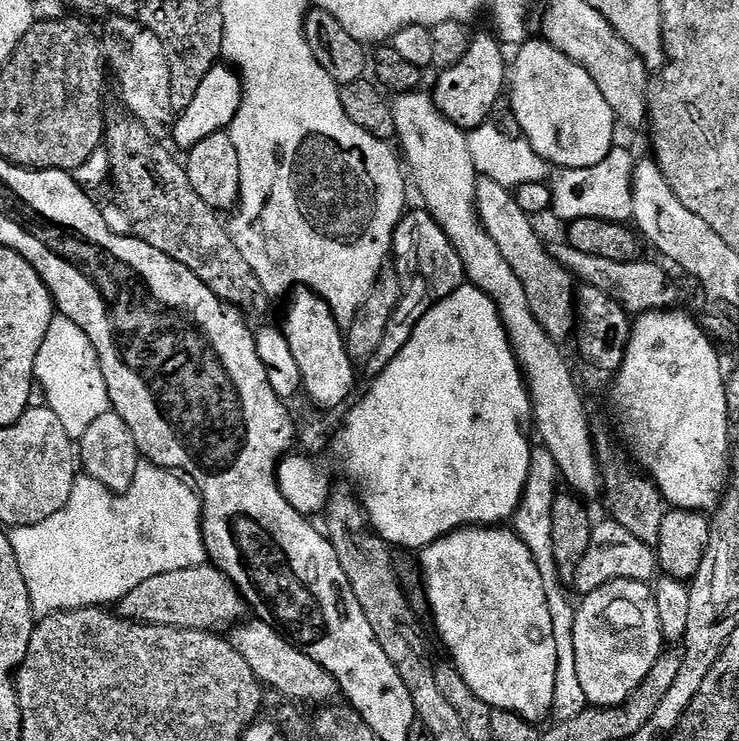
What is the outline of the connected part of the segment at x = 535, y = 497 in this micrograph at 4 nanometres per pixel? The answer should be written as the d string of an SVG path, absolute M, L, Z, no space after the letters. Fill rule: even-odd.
M543 446L533 447L524 496L520 499L520 505L516 507L514 517L514 530L530 550L542 574L542 582L546 586L546 600L550 606L550 618L554 622L554 642L558 646L558 674L554 684L554 706L551 719L556 722L578 718L578 714L582 714L590 706L586 698L586 690L582 690L582 682L578 680L578 666L574 658L576 608L568 601L568 596L564 593L565 585L561 581L560 571L554 562L552 511L558 495L556 483L561 483L561 480L560 468L554 462L554 454L550 454L550 450Z

